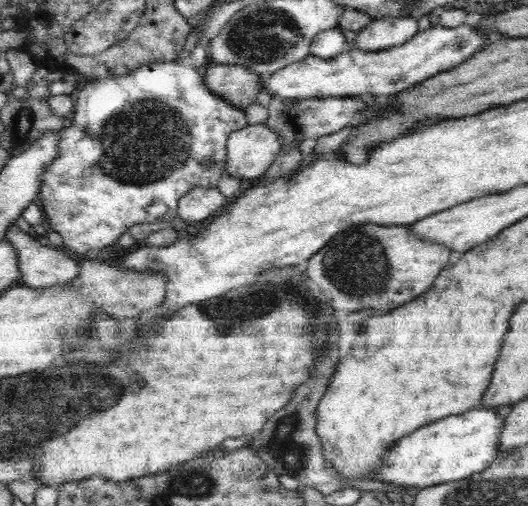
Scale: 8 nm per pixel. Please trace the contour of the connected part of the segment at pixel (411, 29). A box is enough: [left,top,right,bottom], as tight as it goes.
[349,18,418,54]

